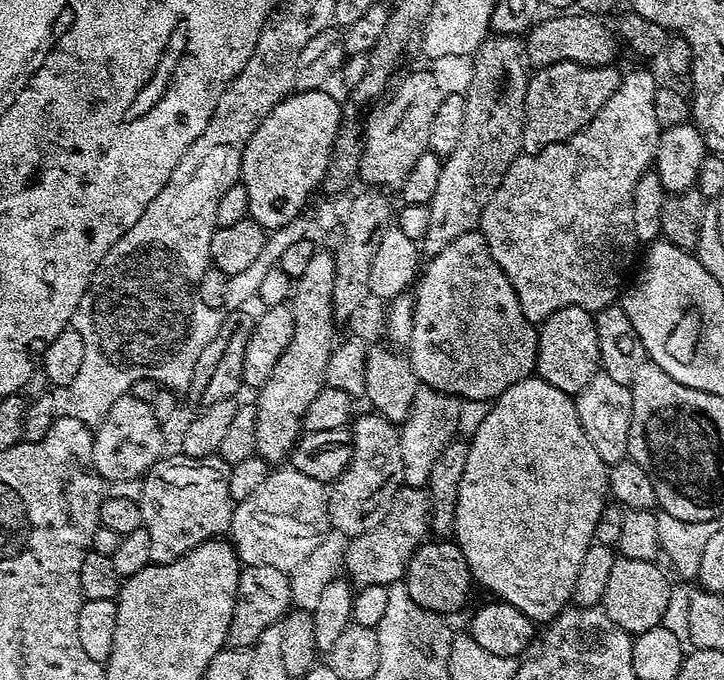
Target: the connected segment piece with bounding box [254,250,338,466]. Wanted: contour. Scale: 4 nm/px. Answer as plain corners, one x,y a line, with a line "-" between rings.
318,250
310,258
306,271
294,282
290,307
294,314
294,334
286,354
278,358
270,378
255,393
256,405
256,455
276,466
287,461
302,433
302,421
310,402
326,387
326,362
337,343
336,327
338,321
332,314
332,295
334,294
334,262
331,251

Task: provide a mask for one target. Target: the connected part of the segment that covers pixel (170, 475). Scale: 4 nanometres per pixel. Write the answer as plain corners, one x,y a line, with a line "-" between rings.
161,462
145,472
139,485
140,523
150,534
150,558
154,564
165,564
182,558
190,550
208,540
223,537
230,526
234,502
230,498
228,478
212,462
183,462
184,464
167,464

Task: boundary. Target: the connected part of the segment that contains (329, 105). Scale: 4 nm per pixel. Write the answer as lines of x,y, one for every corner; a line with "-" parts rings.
328,90
319,92
293,91
254,130
242,154
240,163
240,180
246,186
246,194
250,194
248,214
265,230
284,227
297,215
305,210
306,205
313,199
312,191
319,189
324,182
324,175
328,169
328,159
334,146
334,138
338,134
340,125
340,110
342,104
339,99
328,93

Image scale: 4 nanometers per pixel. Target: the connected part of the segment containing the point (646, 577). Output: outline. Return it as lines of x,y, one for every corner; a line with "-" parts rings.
620,556
614,562
610,570
610,578
606,581
606,594
602,601
605,614
610,618
610,622
615,622
617,626
622,626
633,637
642,635
646,630
654,630
665,623
664,615
668,612
668,603
672,600
672,588
668,585
669,573
659,568
659,563
647,560
638,562
638,558
626,558

